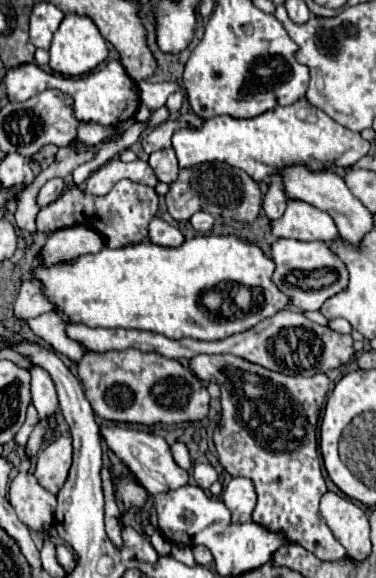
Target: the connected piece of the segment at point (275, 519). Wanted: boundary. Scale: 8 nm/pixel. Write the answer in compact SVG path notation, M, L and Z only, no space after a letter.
M197 354L189 360L189 368L199 380L217 382L221 388L223 424L213 434L213 442L221 466L231 476L245 476L255 482L257 506L253 510L253 520L273 532L287 534L289 540L301 544L305 550L313 552L319 560L337 562L349 558L345 548L335 540L335 536L331 534L329 526L325 524L319 512L319 500L327 492L327 488L317 454L317 422L322 414L323 402L327 398L329 378L325 374L317 374L311 378L287 376L267 370L259 364L253 364L233 354Z

